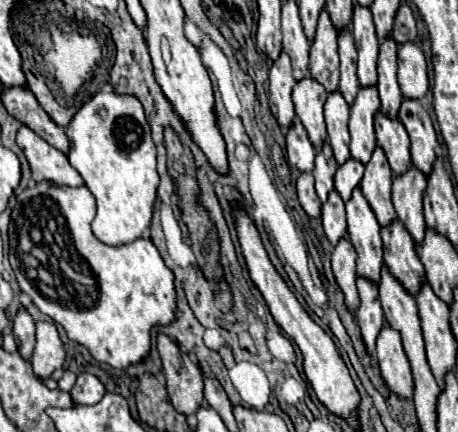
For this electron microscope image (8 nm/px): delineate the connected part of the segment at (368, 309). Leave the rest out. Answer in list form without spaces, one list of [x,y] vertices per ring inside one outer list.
[[[358,278],[358,292],[360,292],[360,308],[356,312],[356,322],[362,332],[362,340],[366,344],[368,354],[376,350],[376,338],[384,328],[384,314],[378,298],[378,288],[372,282],[364,282]]]

